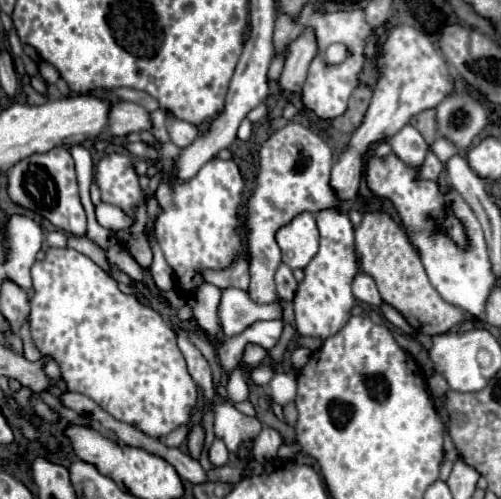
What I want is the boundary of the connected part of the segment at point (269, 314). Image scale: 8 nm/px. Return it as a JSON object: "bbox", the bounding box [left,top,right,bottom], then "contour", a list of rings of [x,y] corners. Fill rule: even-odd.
{"bbox":[217,287,281,337],"contour":[[[229,287],[221,291],[221,303],[217,307],[217,317],[225,337],[239,335],[245,327],[261,319],[279,319],[281,309],[277,305],[259,305],[249,299],[241,289]]]}

